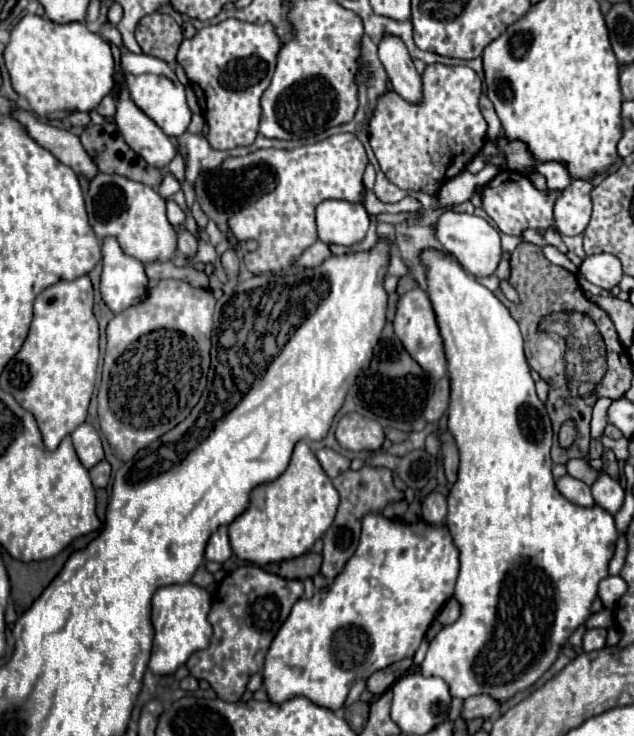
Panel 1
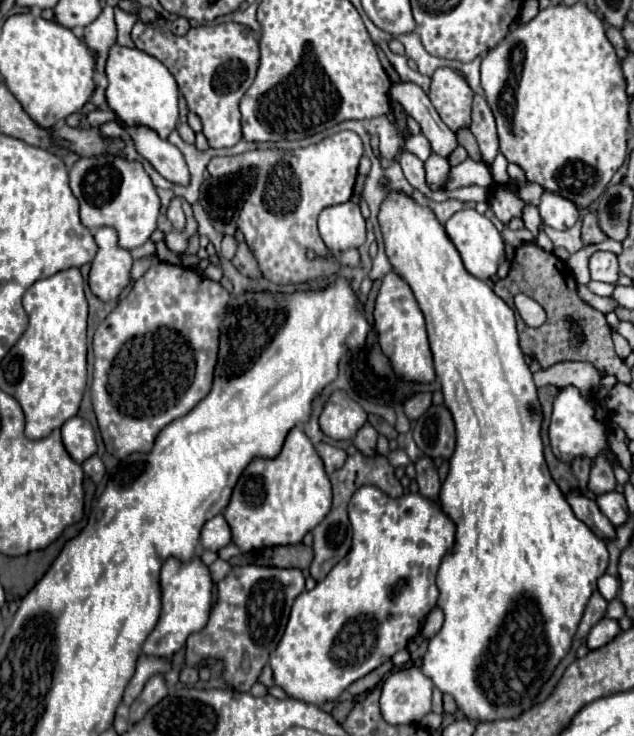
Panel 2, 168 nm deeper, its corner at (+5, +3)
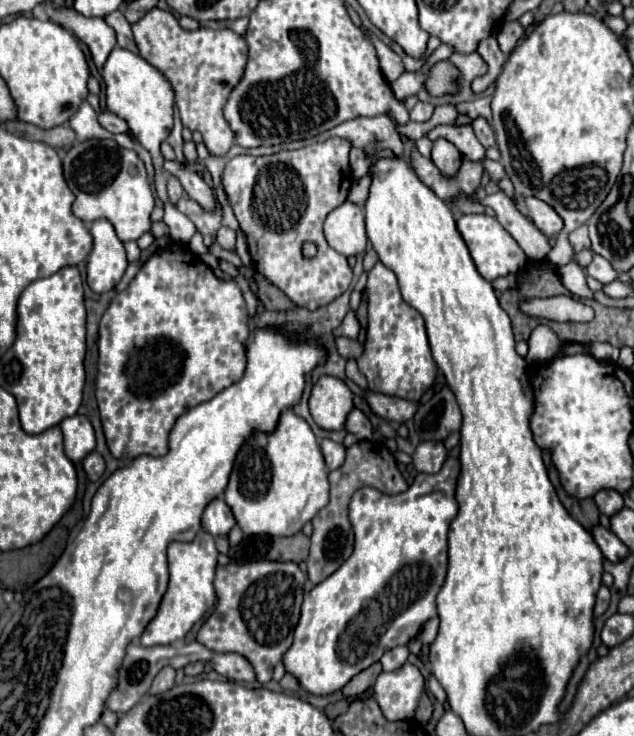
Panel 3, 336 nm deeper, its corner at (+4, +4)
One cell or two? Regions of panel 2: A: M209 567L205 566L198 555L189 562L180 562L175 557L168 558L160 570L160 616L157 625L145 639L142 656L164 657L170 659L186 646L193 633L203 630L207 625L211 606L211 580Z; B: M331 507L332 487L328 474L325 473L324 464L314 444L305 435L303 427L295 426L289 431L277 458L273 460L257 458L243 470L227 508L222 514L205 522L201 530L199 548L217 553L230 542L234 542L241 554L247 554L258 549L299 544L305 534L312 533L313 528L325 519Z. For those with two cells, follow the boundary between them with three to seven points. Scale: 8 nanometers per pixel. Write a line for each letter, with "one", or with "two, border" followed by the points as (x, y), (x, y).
A: one
B: two, border (222, 514), (230, 530), (232, 541)

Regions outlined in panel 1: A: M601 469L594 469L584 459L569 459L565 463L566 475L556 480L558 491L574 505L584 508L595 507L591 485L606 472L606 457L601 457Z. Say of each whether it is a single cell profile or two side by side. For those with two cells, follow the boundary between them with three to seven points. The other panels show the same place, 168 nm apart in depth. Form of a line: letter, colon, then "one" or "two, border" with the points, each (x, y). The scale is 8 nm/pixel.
A: two, border (568, 474), (583, 480), (590, 486)

